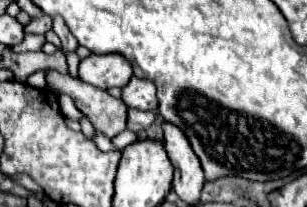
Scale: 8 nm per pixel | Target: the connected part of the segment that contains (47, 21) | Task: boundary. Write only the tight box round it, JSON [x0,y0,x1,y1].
[25,16,53,34]

